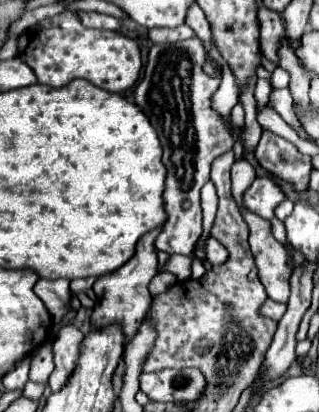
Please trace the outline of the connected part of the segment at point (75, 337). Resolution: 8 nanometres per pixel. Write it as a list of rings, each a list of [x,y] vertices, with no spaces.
[[[64,325],[58,335],[56,341],[52,343],[52,353],[54,353],[54,371],[48,379],[48,387],[52,391],[58,391],[66,385],[70,373],[76,367],[78,361],[78,351],[80,351],[80,341],[82,341],[82,331],[76,325]]]

